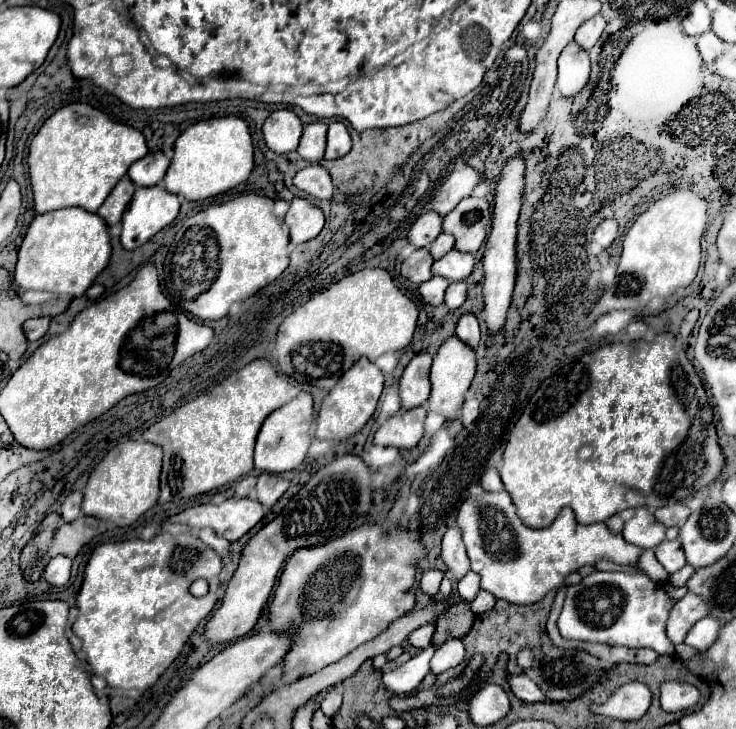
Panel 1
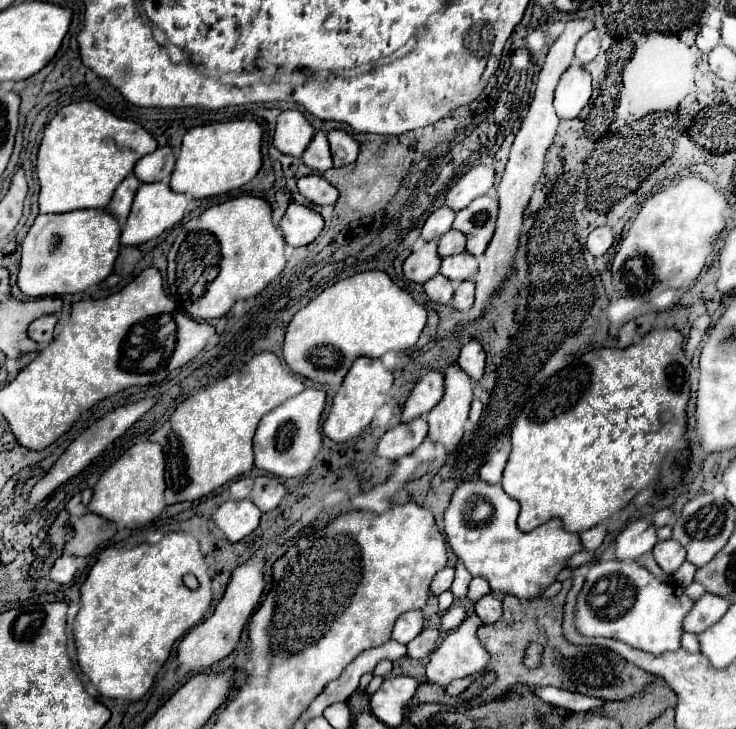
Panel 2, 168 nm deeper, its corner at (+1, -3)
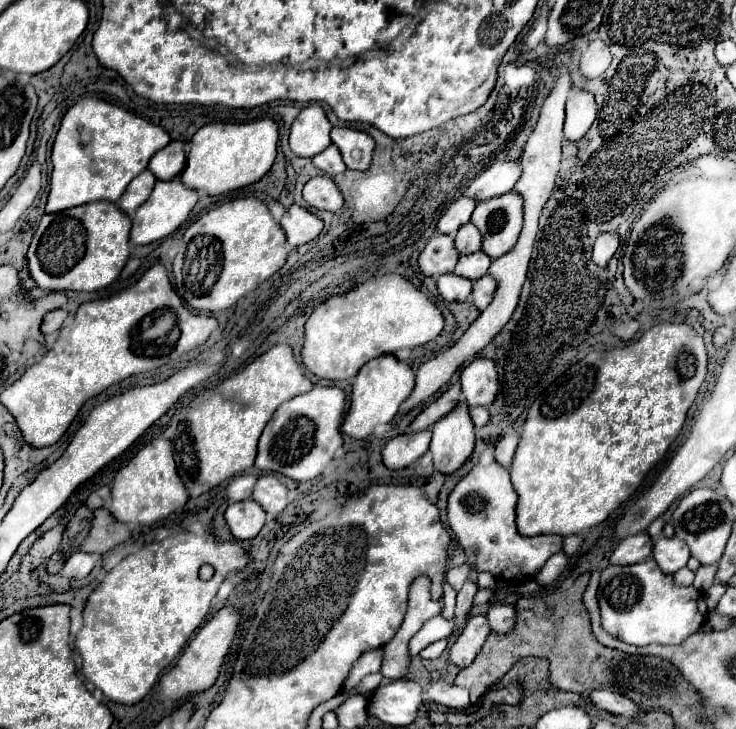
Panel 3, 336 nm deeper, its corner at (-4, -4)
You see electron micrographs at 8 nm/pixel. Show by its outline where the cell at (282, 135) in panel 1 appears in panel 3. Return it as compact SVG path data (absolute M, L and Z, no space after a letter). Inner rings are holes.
M307 106L291 126L289 146L297 156L313 158L331 144L331 128L321 106Z

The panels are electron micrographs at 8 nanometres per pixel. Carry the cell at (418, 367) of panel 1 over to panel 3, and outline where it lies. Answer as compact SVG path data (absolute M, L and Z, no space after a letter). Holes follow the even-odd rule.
M455 384L451 386L447 392L443 392L435 402L431 402L411 424L413 432L421 432L427 430L431 424L435 424L437 420L441 420L443 416L447 416L453 408L457 408L457 404L461 402L461 386Z

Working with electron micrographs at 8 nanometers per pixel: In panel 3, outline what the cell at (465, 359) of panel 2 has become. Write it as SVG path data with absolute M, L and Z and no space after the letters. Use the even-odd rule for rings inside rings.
M475 358L461 372L461 400L469 406L489 406L499 392L499 374L493 360Z

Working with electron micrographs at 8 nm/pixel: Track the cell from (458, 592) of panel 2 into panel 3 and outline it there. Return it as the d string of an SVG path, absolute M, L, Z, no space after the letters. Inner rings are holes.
M467 580L465 586L461 588L461 592L457 594L457 608L455 608L455 632L457 634L459 630L463 630L465 622L467 622L467 616L469 616L469 610L473 606L473 596L477 592L477 584L473 580Z

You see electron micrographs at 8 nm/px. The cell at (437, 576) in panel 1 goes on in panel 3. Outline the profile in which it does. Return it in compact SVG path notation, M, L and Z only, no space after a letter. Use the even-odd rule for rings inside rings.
M463 564L463 566L459 566L459 568L453 568L453 570L449 570L449 574L447 574L447 582L459 592L461 586L465 584L465 580L469 578L469 572L471 572L471 568L469 568L467 564Z

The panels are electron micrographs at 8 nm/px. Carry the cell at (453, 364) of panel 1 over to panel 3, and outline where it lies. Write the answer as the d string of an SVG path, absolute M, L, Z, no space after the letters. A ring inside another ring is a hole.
M459 404L451 414L443 416L433 424L431 454L435 470L441 474L451 474L463 466L475 448L475 432L469 410Z

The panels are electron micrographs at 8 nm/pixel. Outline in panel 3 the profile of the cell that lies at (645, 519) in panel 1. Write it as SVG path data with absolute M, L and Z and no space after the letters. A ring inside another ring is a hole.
M639 532L635 536L629 536L627 540L621 540L619 546L611 554L611 564L637 564L651 556L653 542L647 532Z

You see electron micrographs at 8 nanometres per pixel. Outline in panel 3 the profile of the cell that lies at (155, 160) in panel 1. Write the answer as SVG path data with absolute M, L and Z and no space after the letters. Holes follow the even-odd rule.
M173 140L165 148L161 148L149 162L149 170L157 176L157 180L171 180L181 174L185 168L185 142Z

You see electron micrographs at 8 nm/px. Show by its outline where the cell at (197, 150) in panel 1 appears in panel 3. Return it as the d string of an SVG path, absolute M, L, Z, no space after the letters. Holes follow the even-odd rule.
M257 120L249 124L205 124L191 140L191 150L181 172L181 182L193 190L203 190L209 196L253 184L271 170L277 156L277 142L279 128L273 120Z

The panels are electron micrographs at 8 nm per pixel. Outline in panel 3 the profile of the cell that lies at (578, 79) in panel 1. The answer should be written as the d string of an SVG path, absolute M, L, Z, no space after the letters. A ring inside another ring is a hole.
M573 90L567 98L567 118L565 118L565 140L581 140L597 118L597 104L593 94L585 90Z

